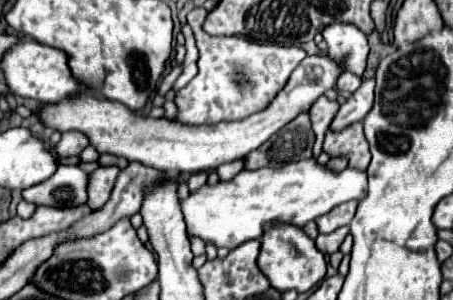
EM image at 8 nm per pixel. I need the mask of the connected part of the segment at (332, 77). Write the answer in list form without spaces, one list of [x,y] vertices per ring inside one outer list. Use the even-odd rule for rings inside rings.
[[[327,55],[305,57],[303,63],[293,71],[287,87],[275,97],[275,101],[241,121],[217,123],[217,125],[183,125],[179,121],[169,119],[153,119],[143,117],[119,105],[115,101],[103,101],[103,97],[91,97],[91,93],[77,93],[61,99],[59,103],[45,103],[39,111],[39,121],[59,133],[65,131],[81,131],[87,135],[91,145],[99,153],[111,153],[117,157],[125,157],[127,161],[139,161],[143,165],[163,169],[165,173],[199,173],[199,171],[215,171],[219,165],[247,157],[259,145],[263,145],[273,133],[277,133],[283,125],[295,119],[303,109],[321,97],[327,89],[335,87],[337,75],[341,73],[339,65],[333,63]]]

